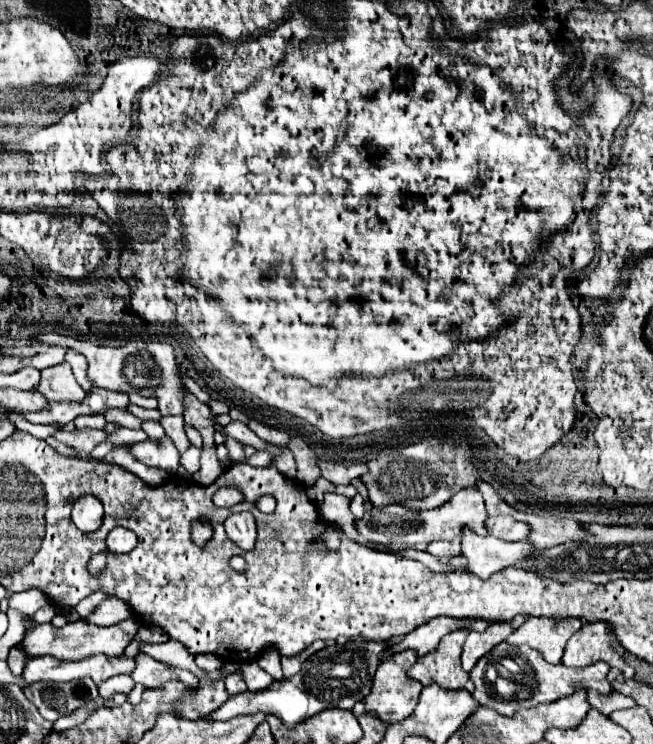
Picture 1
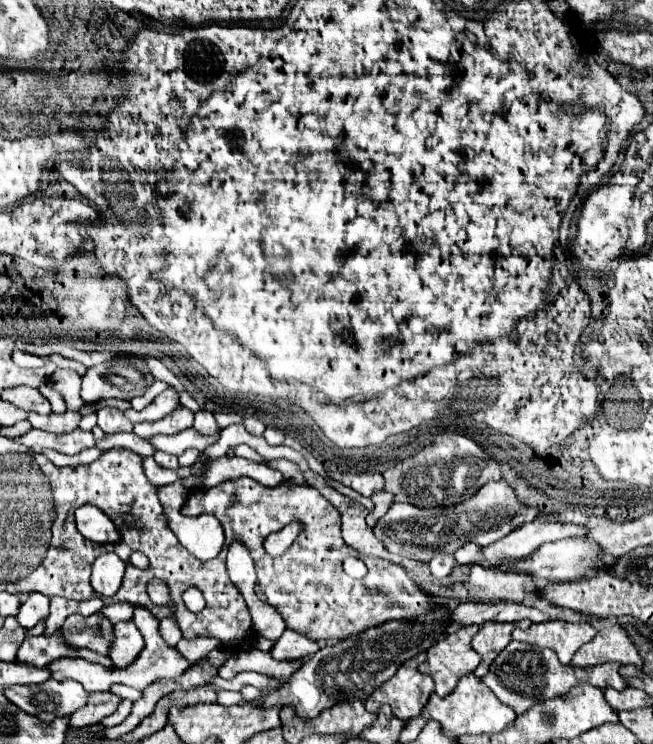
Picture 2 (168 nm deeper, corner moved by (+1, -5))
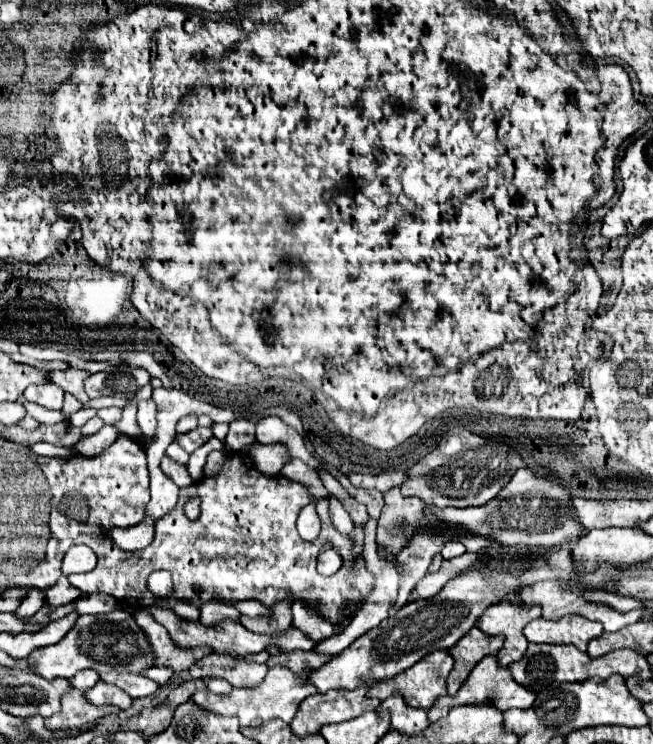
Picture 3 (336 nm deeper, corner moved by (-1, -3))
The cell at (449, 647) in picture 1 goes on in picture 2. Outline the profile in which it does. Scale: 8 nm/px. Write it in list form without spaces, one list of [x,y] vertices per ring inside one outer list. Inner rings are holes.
[[[461,627],[447,633],[447,639],[439,639],[431,649],[427,649],[427,661],[417,667],[423,675],[431,675],[435,683],[435,693],[439,697],[449,695],[463,675],[469,675],[481,657],[471,649],[471,637],[479,627]]]

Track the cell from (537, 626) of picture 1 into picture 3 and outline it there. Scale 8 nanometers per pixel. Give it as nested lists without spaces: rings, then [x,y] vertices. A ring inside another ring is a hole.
[[[565,615],[557,621],[539,617],[531,621],[523,633],[529,643],[575,645],[579,651],[587,651],[587,643],[601,637],[603,625],[597,621],[589,621],[581,615]]]

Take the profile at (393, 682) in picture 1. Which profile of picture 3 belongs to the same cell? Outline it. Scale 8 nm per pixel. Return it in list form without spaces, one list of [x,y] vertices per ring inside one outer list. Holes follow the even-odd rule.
[[[433,651],[405,673],[399,673],[389,681],[381,681],[381,685],[369,687],[369,695],[383,701],[393,693],[403,693],[407,705],[429,709],[437,697],[447,693],[445,679],[451,669],[453,657],[449,651]]]

